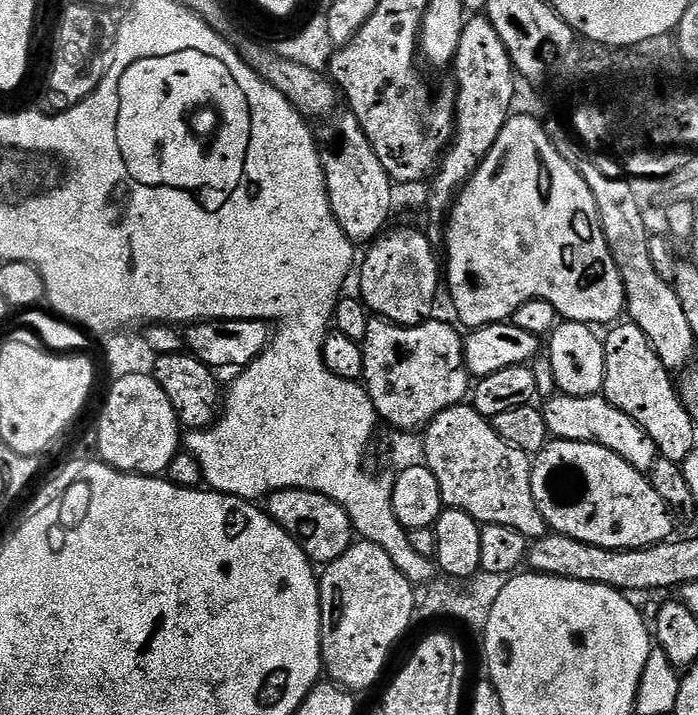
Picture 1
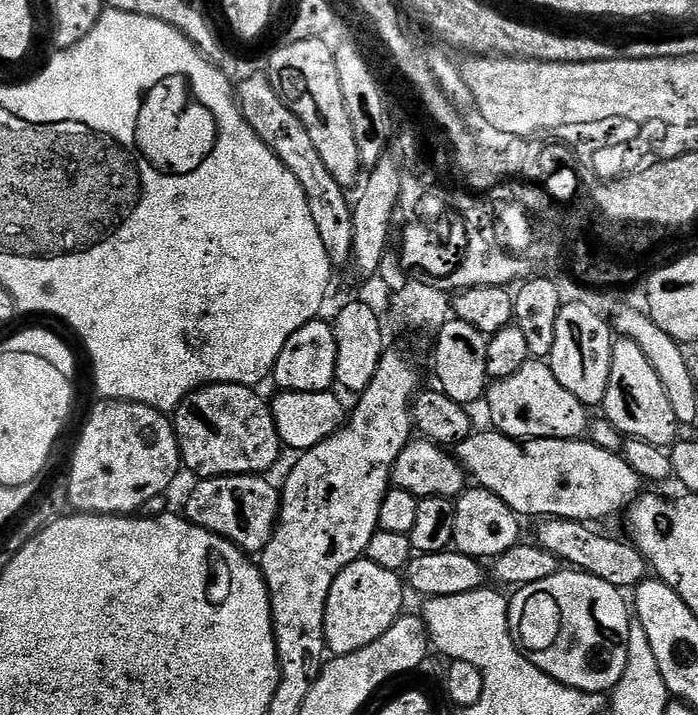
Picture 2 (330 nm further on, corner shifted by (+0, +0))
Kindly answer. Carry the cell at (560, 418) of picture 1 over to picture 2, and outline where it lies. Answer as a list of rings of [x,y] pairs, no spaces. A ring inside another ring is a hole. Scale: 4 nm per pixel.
[[[530,358],[522,370],[505,380],[492,380],[486,393],[486,405],[492,415],[491,427],[515,440],[578,440],[587,433],[589,409],[558,378],[543,359]]]

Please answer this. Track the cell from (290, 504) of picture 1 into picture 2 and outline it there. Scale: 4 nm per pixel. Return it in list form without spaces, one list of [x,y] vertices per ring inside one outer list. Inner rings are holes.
[[[264,474],[247,476],[210,476],[197,483],[190,502],[182,509],[183,515],[191,524],[210,530],[231,544],[236,544],[246,554],[259,554],[264,551],[270,538],[276,533],[280,518],[281,489],[268,481]]]

